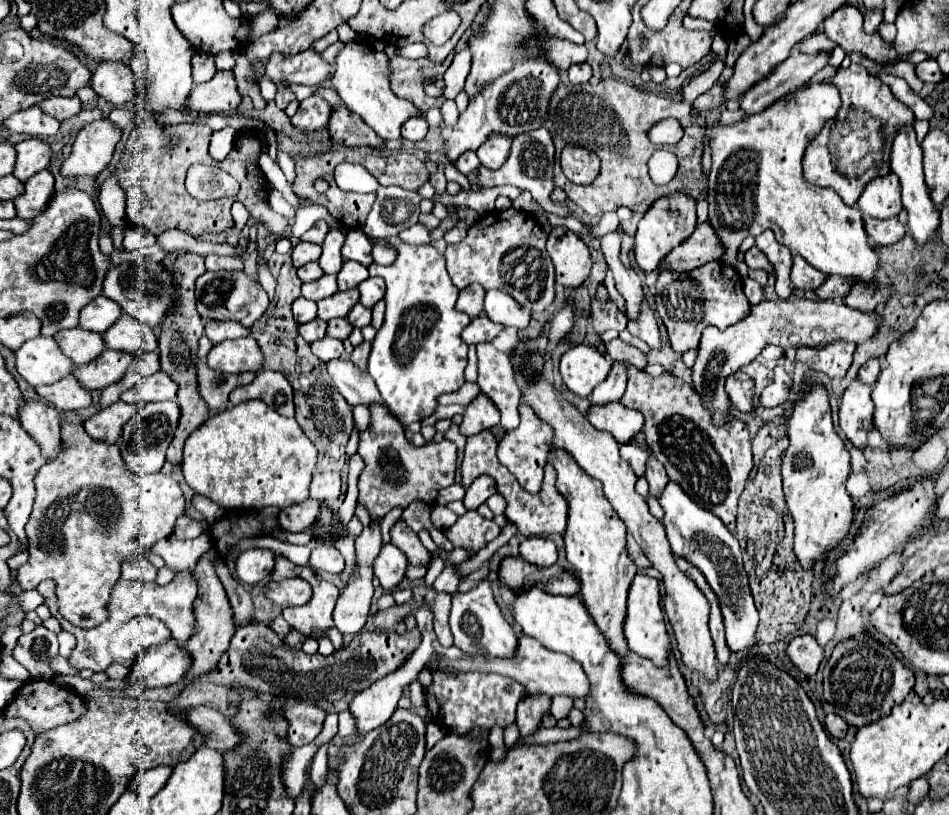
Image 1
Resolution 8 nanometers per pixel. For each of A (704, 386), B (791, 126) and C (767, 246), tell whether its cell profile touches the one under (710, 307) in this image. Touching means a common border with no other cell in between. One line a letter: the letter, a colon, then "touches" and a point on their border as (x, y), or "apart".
A: touches (720, 327)
B: touches (733, 268)
C: apart

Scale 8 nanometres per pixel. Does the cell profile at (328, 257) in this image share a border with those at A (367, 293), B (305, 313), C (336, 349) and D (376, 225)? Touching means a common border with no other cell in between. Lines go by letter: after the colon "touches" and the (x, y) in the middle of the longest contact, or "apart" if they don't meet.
A: apart
B: apart
C: apart
D: apart

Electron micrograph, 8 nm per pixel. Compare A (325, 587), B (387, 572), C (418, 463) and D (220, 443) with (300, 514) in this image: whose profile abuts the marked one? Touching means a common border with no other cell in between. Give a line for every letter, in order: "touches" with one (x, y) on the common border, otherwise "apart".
A: apart
B: apart
C: apart
D: touches (294, 504)

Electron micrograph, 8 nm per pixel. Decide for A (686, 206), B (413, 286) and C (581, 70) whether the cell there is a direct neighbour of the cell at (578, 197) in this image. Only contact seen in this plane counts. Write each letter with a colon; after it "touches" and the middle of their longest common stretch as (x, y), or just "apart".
A: touches (670, 196)
B: apart
C: touches (580, 84)

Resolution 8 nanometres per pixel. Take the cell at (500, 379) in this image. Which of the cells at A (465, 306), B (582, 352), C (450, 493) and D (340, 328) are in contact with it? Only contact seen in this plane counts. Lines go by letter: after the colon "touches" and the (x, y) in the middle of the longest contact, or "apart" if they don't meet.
A: apart
B: apart
C: apart
D: apart

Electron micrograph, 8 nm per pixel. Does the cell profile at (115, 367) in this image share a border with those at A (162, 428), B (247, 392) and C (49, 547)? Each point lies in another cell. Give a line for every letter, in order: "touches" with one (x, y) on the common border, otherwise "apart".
A: apart
B: apart
C: apart

